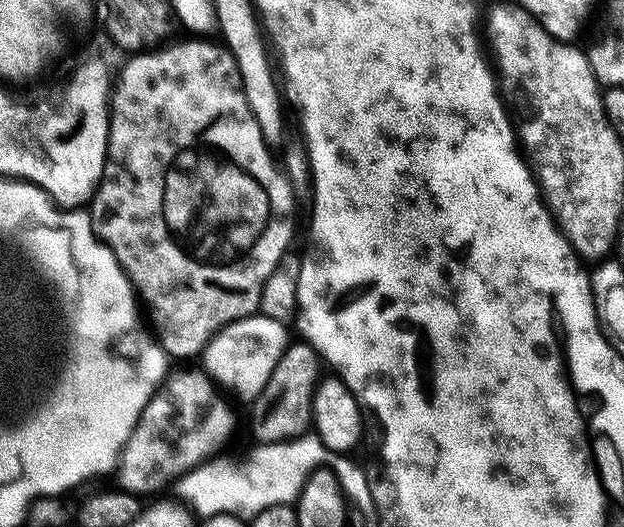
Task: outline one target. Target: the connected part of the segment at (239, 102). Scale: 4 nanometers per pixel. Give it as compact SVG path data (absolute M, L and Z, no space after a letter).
M190 38L194 40L178 40L175 44L171 42L163 43L161 46L151 47L149 50L136 51L129 57L127 64L123 66L122 73L117 73L116 83L113 85L110 93L110 133L108 134L108 146L106 147L106 161L104 162L104 170L102 177L98 183L98 189L94 191L94 199L88 205L90 214L90 225L94 227L94 233L97 234L99 240L113 250L114 257L120 262L120 266L126 272L126 276L130 279L131 284L134 285L137 295L140 297L141 303L147 304L150 307L150 316L154 319L152 323L153 331L156 333L156 339L162 345L162 349L167 354L167 357L174 358L174 356L194 356L206 351L209 342L219 331L229 327L230 324L236 323L245 319L246 316L255 315L262 306L262 291L268 282L270 275L276 270L278 263L284 254L291 251L294 240L294 192L296 192L295 185L291 184L290 177L286 175L285 171L274 161L274 156L270 153L271 145L267 143L264 134L261 133L260 124L256 120L256 116L252 114L252 109L248 106L248 99L245 98L245 92L242 89L240 72L237 70L236 60L229 49L221 43L213 44L210 38Z

